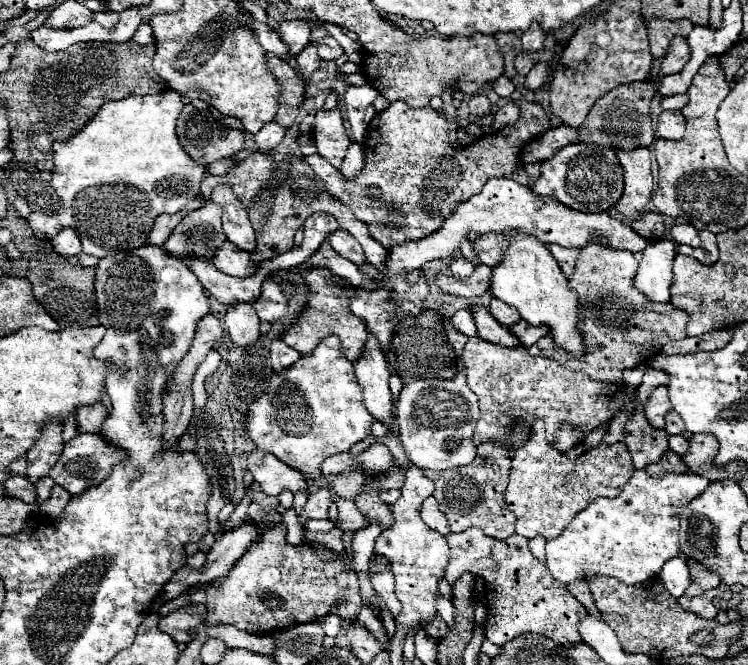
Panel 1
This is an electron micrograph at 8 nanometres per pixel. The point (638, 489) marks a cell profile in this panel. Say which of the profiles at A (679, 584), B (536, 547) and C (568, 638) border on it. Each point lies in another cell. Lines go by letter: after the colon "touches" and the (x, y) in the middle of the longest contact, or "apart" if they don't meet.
A: touches (666, 562)
B: touches (544, 551)
C: touches (552, 575)

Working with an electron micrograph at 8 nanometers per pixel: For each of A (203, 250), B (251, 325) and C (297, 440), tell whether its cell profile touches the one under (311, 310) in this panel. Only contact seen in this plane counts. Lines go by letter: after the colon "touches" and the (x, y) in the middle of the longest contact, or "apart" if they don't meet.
A: apart
B: apart
C: touches (340, 343)

